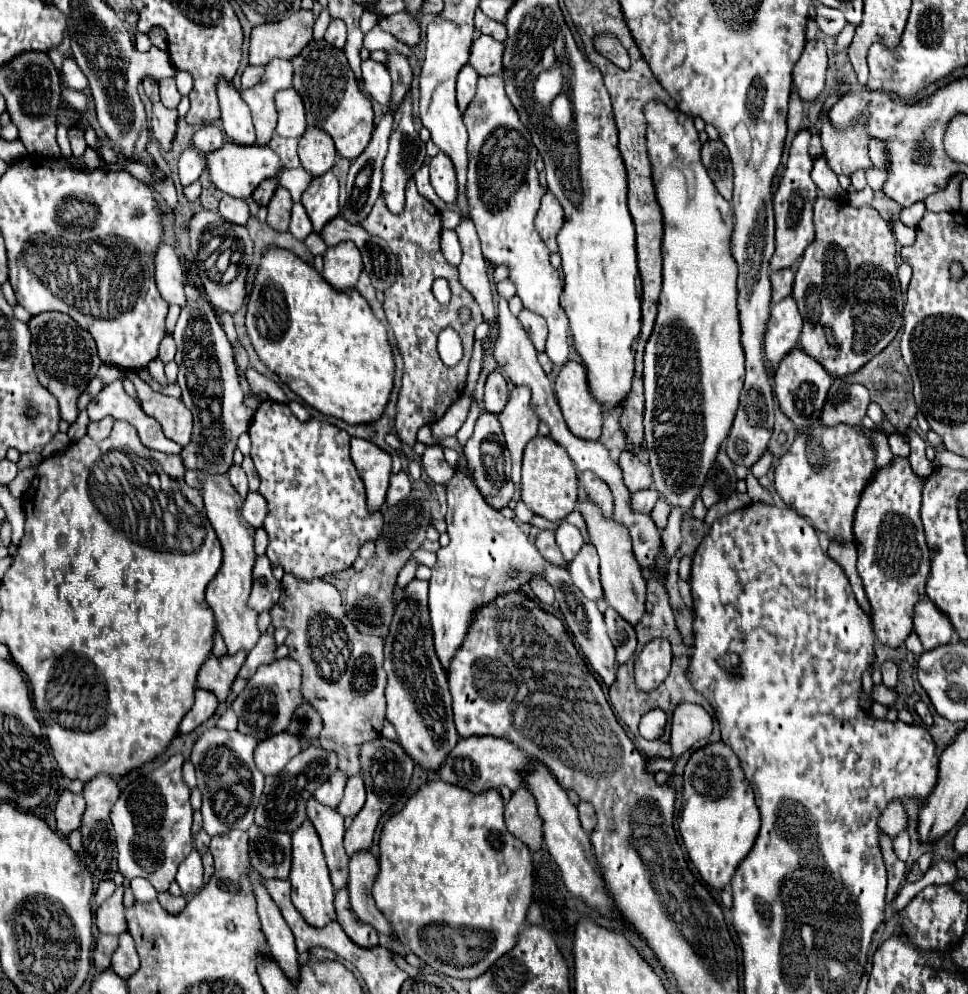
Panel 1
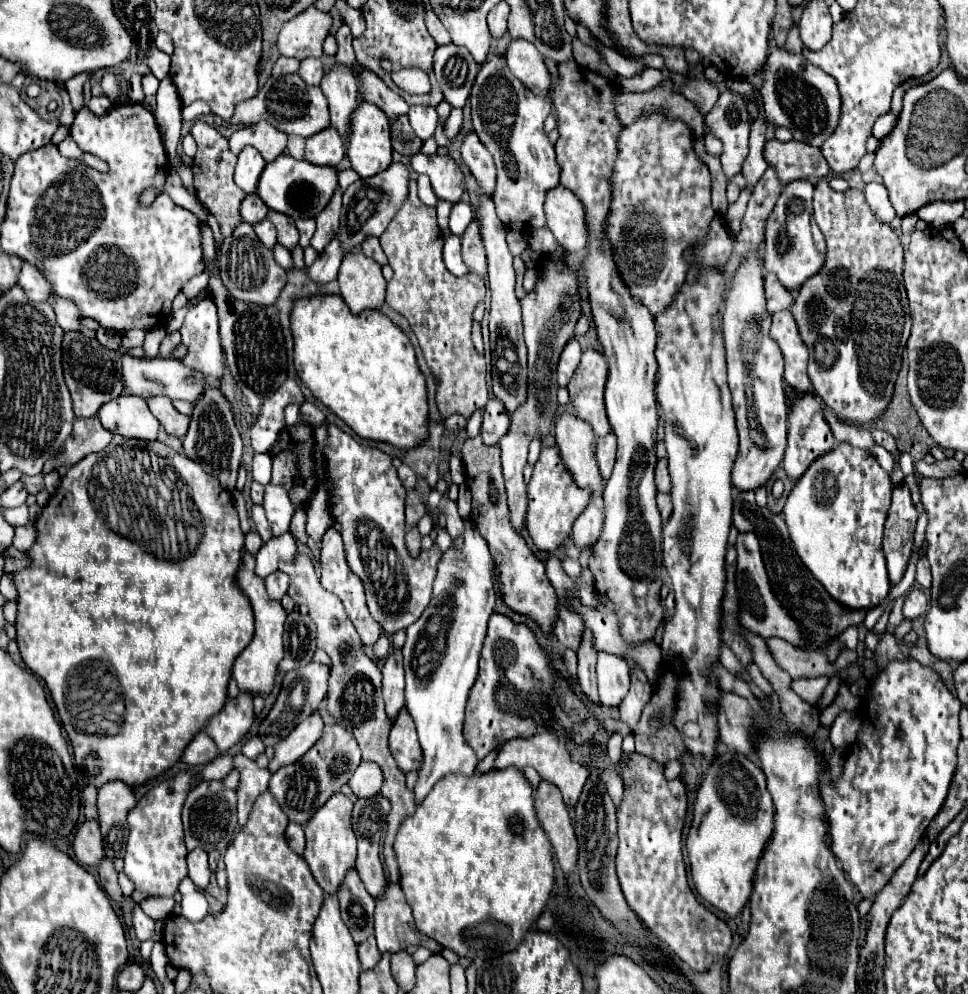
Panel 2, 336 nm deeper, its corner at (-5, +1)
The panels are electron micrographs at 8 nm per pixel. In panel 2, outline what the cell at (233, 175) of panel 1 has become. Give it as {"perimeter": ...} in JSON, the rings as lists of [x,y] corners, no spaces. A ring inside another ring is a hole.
{"perimeter":[[[278,156],[278,160],[266,164],[262,176],[260,176],[260,184],[258,184],[258,196],[264,200],[264,204],[268,204],[270,210],[288,214],[290,218],[298,220],[298,218],[314,218],[316,214],[320,214],[326,204],[330,202],[332,194],[338,188],[338,170],[336,168],[328,168],[328,166],[314,166],[308,164],[306,160],[296,160],[292,156]]]}

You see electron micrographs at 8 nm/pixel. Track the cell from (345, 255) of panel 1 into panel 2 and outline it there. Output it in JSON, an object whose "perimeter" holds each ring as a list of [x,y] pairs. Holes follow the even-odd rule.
{"perimeter":[[[350,252],[344,256],[338,272],[340,296],[354,314],[380,310],[386,302],[386,280],[378,262],[364,254]]]}

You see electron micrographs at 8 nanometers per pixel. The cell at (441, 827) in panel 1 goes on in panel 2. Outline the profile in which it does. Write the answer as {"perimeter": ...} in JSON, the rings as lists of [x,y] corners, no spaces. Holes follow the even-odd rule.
{"perimeter":[[[504,768],[504,770],[492,770],[488,774],[472,774],[472,776],[464,776],[464,774],[448,774],[444,776],[440,782],[434,784],[434,788],[430,790],[430,794],[424,798],[424,802],[416,808],[414,816],[410,816],[408,820],[402,822],[396,842],[394,842],[394,850],[396,850],[396,858],[398,858],[398,866],[400,866],[400,886],[404,890],[406,902],[412,908],[414,914],[414,922],[416,928],[426,934],[428,938],[438,940],[444,948],[452,948],[454,952],[458,952],[460,956],[470,956],[470,958],[494,958],[500,956],[504,952],[514,950],[524,934],[532,928],[534,920],[542,914],[542,908],[546,906],[546,900],[550,896],[550,890],[554,886],[554,862],[552,862],[552,846],[550,840],[546,836],[546,832],[542,830],[536,812],[534,812],[534,798],[532,798],[532,786],[526,780],[524,772],[516,770],[516,768]]]}

